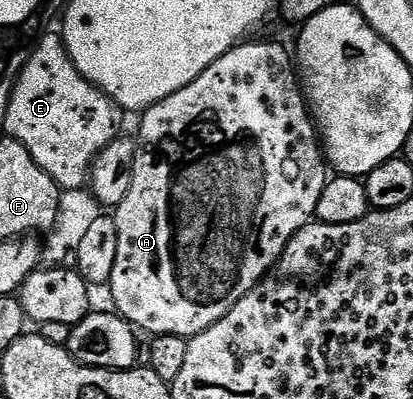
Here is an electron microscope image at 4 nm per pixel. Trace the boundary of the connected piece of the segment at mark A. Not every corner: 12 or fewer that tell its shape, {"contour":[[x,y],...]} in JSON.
{"contour":[[293,56],[142,113],[116,313],[225,318],[329,179]]}

